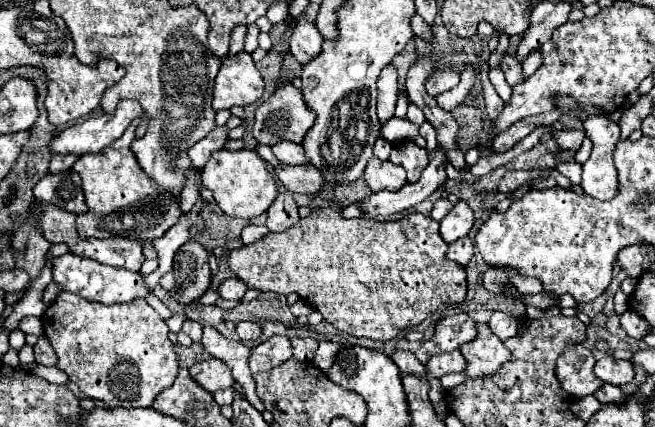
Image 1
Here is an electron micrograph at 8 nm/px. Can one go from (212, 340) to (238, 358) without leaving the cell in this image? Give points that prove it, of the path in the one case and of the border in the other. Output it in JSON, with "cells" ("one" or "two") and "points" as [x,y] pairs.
{"cells":"one","points":[[222,349]]}

